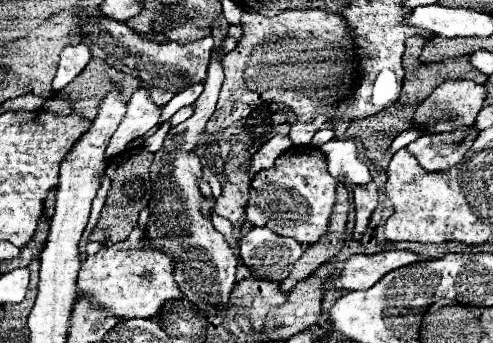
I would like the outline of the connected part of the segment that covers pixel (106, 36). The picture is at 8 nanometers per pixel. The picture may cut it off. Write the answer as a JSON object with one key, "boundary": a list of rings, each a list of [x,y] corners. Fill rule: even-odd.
{"boundary":[[[84,18],[80,22],[80,30],[86,32],[84,38],[92,42],[94,58],[102,58],[112,68],[144,82],[152,90],[150,96],[158,106],[166,106],[178,92],[206,80],[212,46],[214,46],[212,36],[196,40],[192,44],[156,44],[152,40],[142,38],[140,34],[136,34],[136,30],[112,18]]]}

